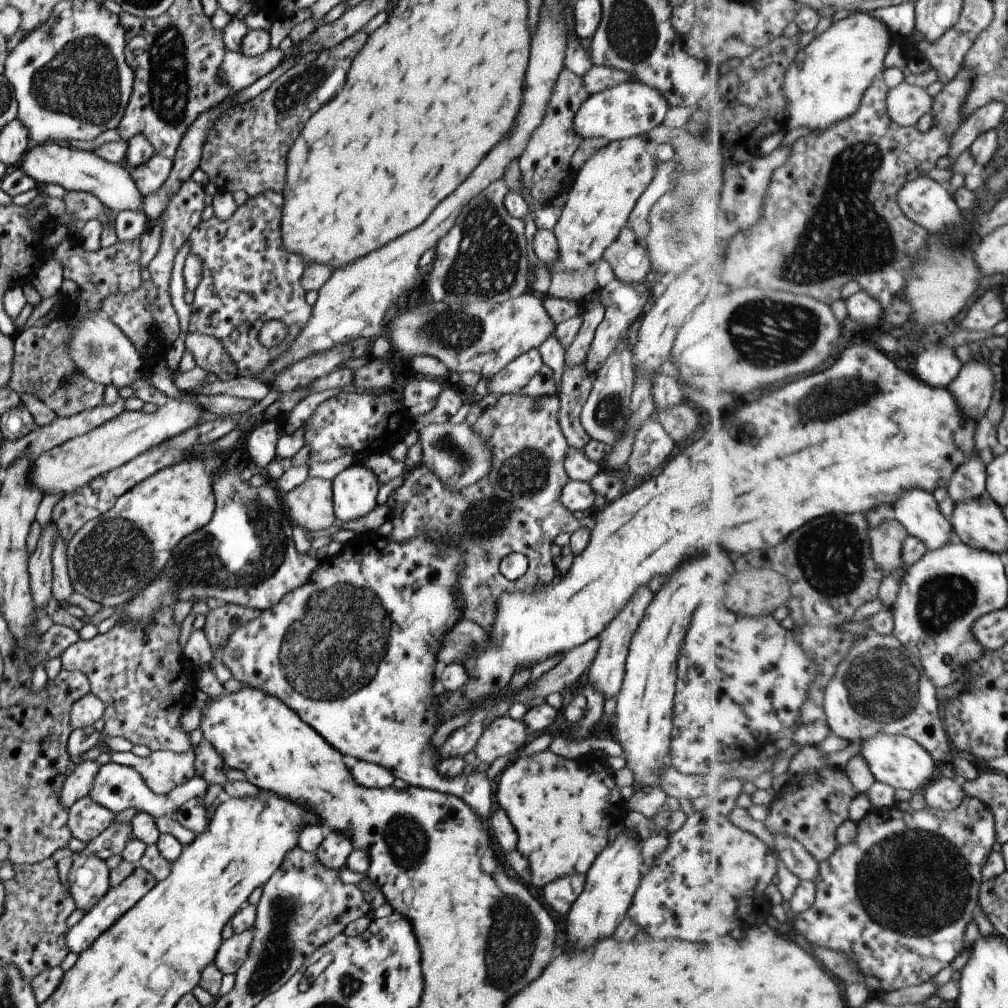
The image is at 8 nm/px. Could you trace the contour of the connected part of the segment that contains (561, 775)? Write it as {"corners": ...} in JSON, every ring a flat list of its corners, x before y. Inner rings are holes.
{"corners":[[549,749,532,756,520,754,501,771,496,786,496,802,506,812,518,836,517,851,530,862,530,884,543,888,563,876,586,873,608,844,608,830,628,809,623,805,620,788,614,781,614,770,594,752,576,759,555,754]]}

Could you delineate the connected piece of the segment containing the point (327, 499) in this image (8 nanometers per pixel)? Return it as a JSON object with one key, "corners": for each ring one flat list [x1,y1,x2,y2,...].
{"corners":[[308,477,283,496,284,507,294,525,304,530,326,530,337,523,333,508,333,482,320,477]]}

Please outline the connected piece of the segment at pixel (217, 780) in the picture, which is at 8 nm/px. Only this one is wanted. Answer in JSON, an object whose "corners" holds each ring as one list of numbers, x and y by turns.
{"corners":[[202,740,195,748,194,772,198,778,206,781,208,786,223,784,226,778,226,764,222,756,214,750,208,740]]}

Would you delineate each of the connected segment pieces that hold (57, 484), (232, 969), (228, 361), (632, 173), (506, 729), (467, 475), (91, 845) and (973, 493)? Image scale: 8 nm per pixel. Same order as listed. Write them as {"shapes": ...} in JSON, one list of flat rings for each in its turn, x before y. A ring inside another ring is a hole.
{"shapes":[[[170,398,155,413,144,414,140,411,125,410,106,424,71,438,51,451,43,452,42,456,38,456,31,462,28,478,44,494,77,491,97,476,126,464,146,450,174,438,177,434,182,434,184,430,190,430,200,422,204,412,206,410,200,408,200,404,196,402,182,402]],[[254,926,223,940,222,946,218,949,214,959,216,968,222,974,235,974,240,966,246,962,248,950,250,950,250,944,252,944,252,936,254,936]],[[188,332,184,346,194,357,196,364,207,370,213,378,232,380,238,376,230,354,213,336]],[[632,136,612,141,598,150,567,186,566,202,553,233,558,244,558,260,547,264,550,273,576,272,602,259,604,251,619,237,630,212,656,172,656,157,646,150,648,138]],[[504,715,494,719,478,739,474,747,477,760,492,764,498,758,521,753,528,740,528,727,523,719,512,719]],[[437,420,434,424,426,424,417,433,417,441,422,446,421,464,430,468,430,472,434,472,446,488,460,492,470,484,476,484,478,480,482,480,484,476,488,476,494,454,492,454,492,448,488,448,486,440,472,430,472,425,465,422,454,425,448,420,445,422]],[[112,822,96,838,86,843,82,850,75,852,77,856,97,856,102,860,110,856,121,855,127,842,134,840,130,822]],[[978,453,974,456,974,460,970,460,968,464,961,467,947,488,955,504,987,494,988,478,990,478,988,472,989,464,986,464]]]}

